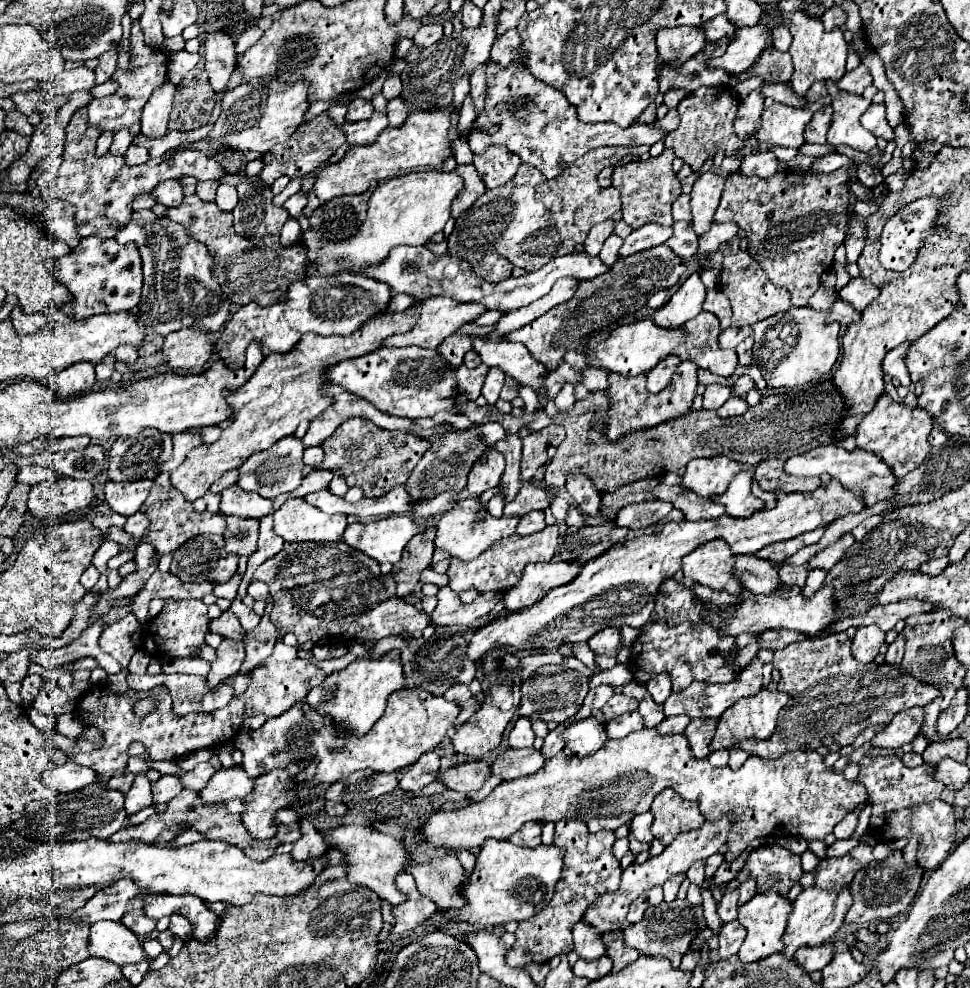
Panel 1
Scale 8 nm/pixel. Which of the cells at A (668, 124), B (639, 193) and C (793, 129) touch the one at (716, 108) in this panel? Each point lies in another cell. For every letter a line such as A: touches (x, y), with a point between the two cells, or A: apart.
A: touches (678, 123)
B: touches (671, 149)
C: touches (755, 140)

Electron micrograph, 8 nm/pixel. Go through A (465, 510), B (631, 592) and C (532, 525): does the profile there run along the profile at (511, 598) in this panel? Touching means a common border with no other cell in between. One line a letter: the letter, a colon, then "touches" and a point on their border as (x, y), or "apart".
A: apart
B: touches (546, 593)
C: apart

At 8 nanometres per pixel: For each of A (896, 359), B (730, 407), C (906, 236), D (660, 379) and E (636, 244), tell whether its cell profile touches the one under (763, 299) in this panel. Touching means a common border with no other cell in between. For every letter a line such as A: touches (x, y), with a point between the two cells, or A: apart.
A: apart
B: apart
C: apart
D: apart
E: apart

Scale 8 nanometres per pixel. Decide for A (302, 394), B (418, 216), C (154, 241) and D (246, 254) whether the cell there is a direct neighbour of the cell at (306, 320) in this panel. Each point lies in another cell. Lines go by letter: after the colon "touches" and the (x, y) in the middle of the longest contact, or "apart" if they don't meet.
A: touches (324, 335)
B: touches (339, 273)
C: touches (224, 325)
D: touches (274, 301)

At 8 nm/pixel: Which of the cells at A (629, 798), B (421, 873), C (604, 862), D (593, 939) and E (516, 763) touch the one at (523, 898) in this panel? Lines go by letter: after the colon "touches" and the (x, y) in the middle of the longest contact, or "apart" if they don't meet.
A: touches (493, 838)
B: touches (457, 895)
C: touches (554, 885)
D: apart
E: apart

